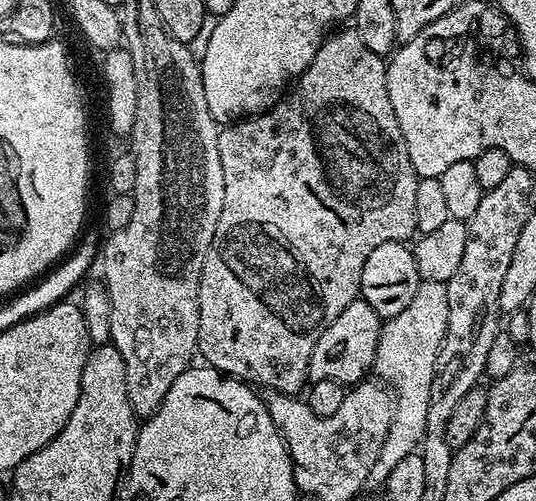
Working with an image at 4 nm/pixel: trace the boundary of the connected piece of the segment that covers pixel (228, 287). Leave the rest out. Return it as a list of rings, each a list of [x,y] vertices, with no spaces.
[[[345,28],[349,29],[343,30],[342,33],[334,32],[332,35],[326,36],[325,40],[321,42],[315,59],[311,59],[311,63],[305,68],[304,73],[297,78],[292,88],[282,96],[276,105],[272,105],[270,109],[254,116],[226,124],[217,135],[219,163],[223,163],[223,211],[219,215],[219,223],[215,227],[215,235],[211,239],[211,247],[207,251],[207,259],[203,259],[203,271],[199,279],[199,291],[197,292],[197,298],[199,299],[199,335],[197,336],[197,347],[200,356],[205,356],[204,364],[217,369],[220,373],[232,375],[238,379],[254,377],[255,380],[261,381],[265,377],[265,372],[269,372],[277,380],[275,389],[279,393],[297,395],[302,392],[300,390],[301,384],[306,384],[309,376],[311,351],[315,351],[315,343],[319,343],[319,335],[323,335],[323,331],[328,325],[335,323],[335,319],[341,314],[343,307],[347,307],[351,302],[358,300],[361,292],[361,272],[367,255],[371,255],[371,251],[375,251],[375,247],[379,247],[388,241],[408,242],[418,232],[417,220],[415,219],[415,187],[419,178],[415,167],[411,167],[411,155],[407,155],[407,143],[403,139],[403,131],[399,131],[399,119],[395,119],[395,107],[391,107],[391,95],[387,91],[387,75],[385,74],[387,68],[386,58],[382,54],[371,51],[371,47],[367,47],[367,43],[363,43],[363,39],[358,35],[356,28]]]

